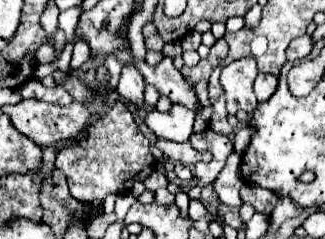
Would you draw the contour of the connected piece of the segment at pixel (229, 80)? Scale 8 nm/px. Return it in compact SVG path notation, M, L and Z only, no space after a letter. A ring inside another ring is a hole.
M253 58L235 60L221 70L221 88L225 92L227 112L231 116L235 116L237 110L245 110L247 114L255 110L257 98L255 98L253 83L256 77L257 63Z

